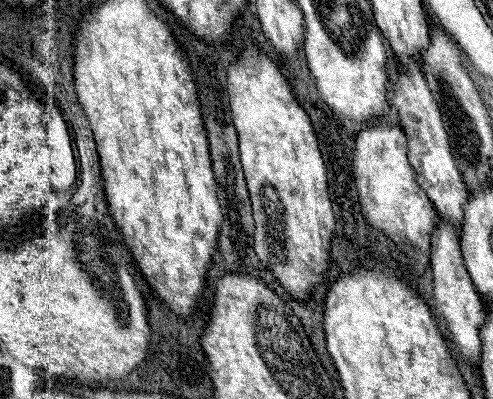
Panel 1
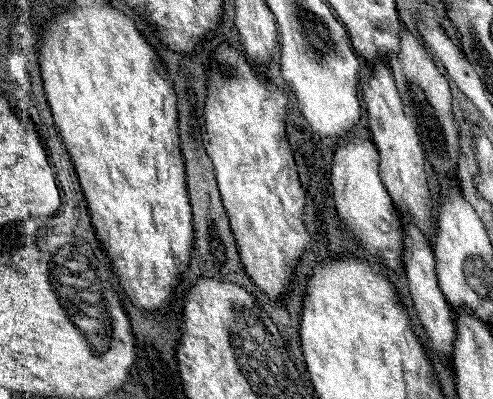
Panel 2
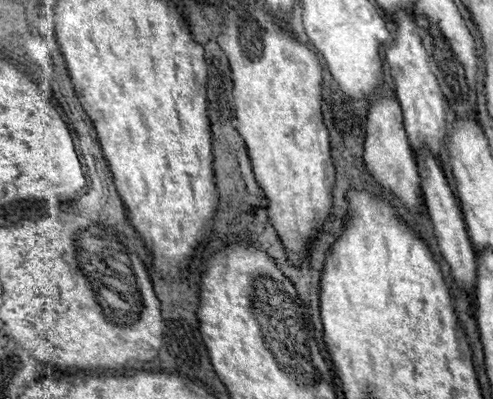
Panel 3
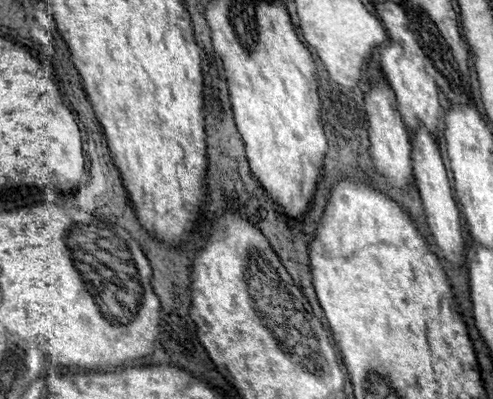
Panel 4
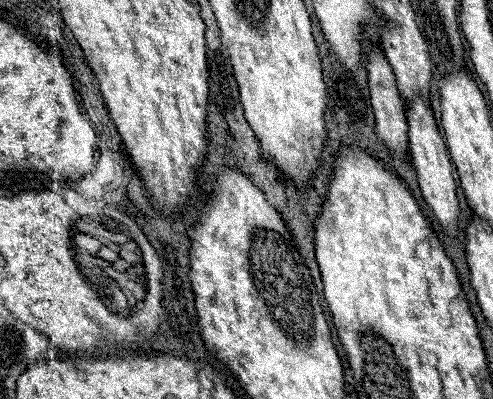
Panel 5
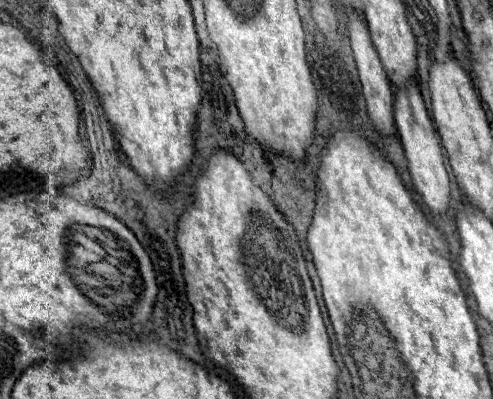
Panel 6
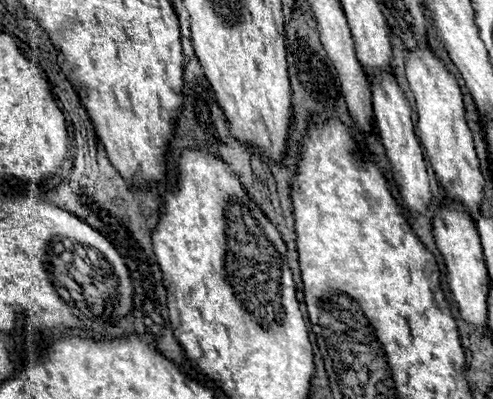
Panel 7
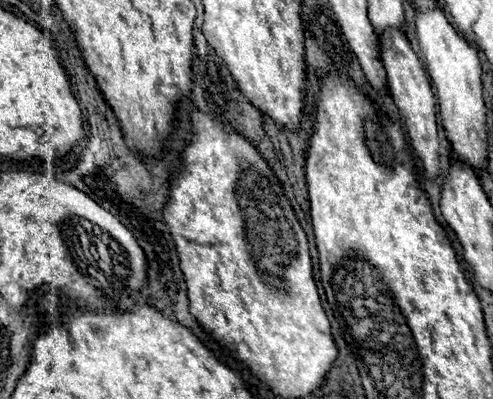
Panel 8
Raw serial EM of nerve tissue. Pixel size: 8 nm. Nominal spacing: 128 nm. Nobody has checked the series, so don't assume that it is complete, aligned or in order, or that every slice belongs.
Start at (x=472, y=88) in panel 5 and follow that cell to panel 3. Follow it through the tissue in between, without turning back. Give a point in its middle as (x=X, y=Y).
(x=485, y=196)

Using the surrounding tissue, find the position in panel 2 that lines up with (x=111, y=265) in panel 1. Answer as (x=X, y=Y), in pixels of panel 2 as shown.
(x=89, y=286)

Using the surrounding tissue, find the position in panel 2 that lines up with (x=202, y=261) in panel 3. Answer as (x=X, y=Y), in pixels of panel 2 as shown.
(x=178, y=276)

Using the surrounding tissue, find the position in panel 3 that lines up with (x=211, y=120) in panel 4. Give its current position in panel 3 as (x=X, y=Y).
(x=215, y=118)

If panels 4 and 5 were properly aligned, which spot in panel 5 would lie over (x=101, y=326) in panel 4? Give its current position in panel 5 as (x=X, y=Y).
(x=103, y=318)

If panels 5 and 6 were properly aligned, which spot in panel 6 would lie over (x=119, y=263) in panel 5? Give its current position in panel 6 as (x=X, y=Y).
(x=115, y=272)

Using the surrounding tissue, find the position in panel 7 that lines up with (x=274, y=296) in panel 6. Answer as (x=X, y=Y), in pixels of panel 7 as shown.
(x=256, y=313)

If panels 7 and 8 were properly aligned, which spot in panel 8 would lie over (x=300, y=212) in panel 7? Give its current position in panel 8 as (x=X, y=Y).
(x=317, y=198)

